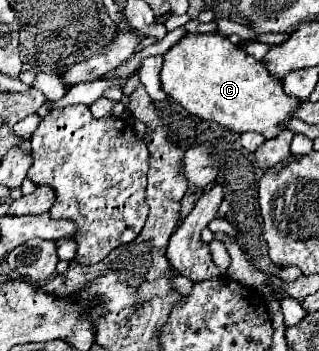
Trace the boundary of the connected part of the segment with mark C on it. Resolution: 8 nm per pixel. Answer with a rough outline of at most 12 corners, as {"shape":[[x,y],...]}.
{"shape":[[186,33],[162,91],[190,115],[274,139],[300,103],[218,33]]}

